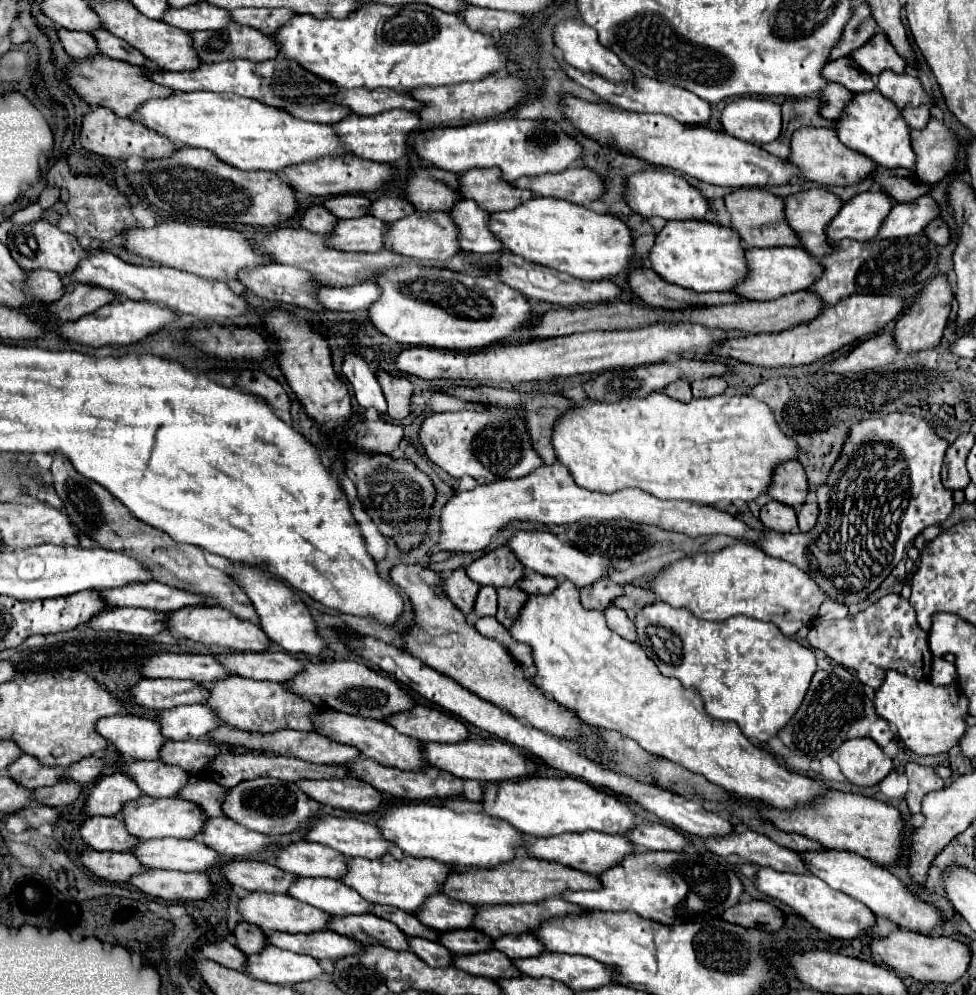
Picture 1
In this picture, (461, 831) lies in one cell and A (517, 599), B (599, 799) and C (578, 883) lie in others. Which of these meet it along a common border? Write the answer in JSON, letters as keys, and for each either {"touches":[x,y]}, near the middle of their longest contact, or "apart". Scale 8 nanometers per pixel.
{"A":"apart","B":{"touches":[507,822]},"C":{"touches":[491,867]}}

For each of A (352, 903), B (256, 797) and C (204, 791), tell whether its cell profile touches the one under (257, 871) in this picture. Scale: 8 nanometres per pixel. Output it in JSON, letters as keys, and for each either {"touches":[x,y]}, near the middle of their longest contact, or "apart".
{"A":{"touches":[292,884]},"B":"apart","C":"apart"}

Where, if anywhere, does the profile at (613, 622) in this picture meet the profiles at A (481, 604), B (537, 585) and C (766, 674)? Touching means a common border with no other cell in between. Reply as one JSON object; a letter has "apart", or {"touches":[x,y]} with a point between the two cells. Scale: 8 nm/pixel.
{"A":"apart","B":"apart","C":{"touches":[635,630]}}

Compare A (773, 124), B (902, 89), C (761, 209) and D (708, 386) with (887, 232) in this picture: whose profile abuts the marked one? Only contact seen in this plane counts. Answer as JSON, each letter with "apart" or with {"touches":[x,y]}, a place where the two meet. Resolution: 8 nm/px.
{"A":"apart","B":"apart","C":"apart","D":"apart"}

